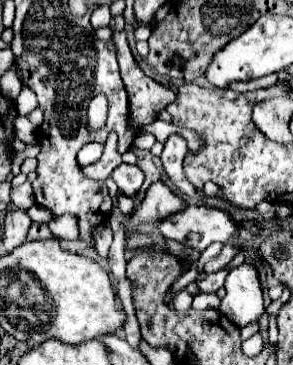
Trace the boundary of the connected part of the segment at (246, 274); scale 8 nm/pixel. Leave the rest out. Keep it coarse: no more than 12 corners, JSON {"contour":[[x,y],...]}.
{"contour":[[255,264],[225,278],[219,310],[239,328],[265,312]]}

